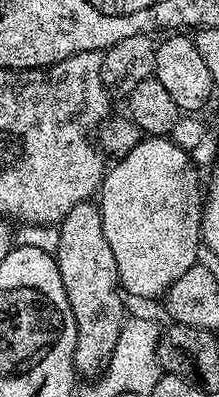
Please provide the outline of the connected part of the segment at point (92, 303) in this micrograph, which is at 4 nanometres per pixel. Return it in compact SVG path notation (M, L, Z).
M89 202L74 206L70 214L60 222L60 241L55 252L56 265L62 274L62 286L66 286L66 298L72 307L76 323L76 349L74 350L74 366L81 377L96 378L108 366L115 344L122 334L126 315L124 315L125 293L120 287L118 266L114 262L114 253L110 251L110 242L106 242L106 234L102 230L102 214L95 203Z

